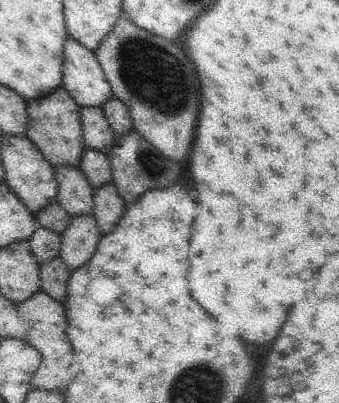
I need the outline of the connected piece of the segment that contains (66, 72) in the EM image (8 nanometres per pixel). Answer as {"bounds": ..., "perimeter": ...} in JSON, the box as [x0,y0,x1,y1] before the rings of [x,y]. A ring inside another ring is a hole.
{"bounds":[62,36,114,108],"perimeter":[[[71,36],[64,47],[62,87],[80,107],[102,108],[114,96],[96,54]]]}

